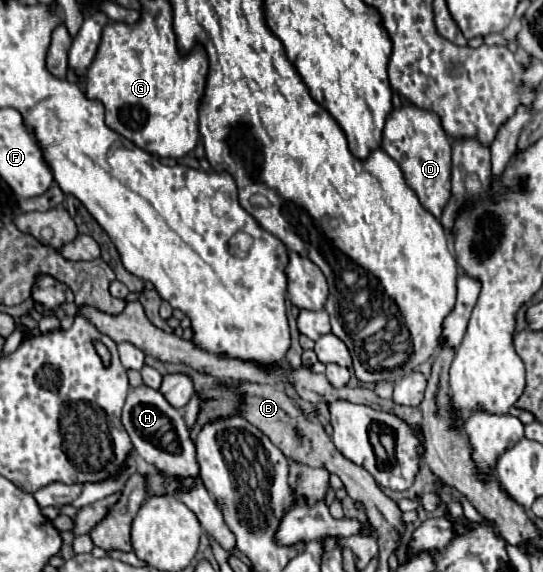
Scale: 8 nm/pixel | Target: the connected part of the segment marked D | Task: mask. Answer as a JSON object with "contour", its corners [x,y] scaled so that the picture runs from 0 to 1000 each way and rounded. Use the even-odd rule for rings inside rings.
{"contour":[[[757,180],[724,191],[705,229],[702,257],[727,278],[753,320],[753,327],[768,337],[775,358],[794,369],[805,383],[831,348],[831,247],[812,219],[812,205],[805,198],[772,191]]]}

